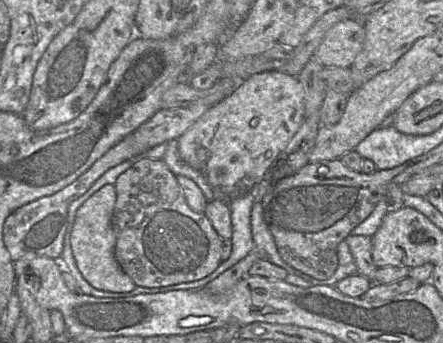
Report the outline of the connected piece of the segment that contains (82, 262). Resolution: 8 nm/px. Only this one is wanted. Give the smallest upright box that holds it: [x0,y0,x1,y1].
[70,184,137,293]

